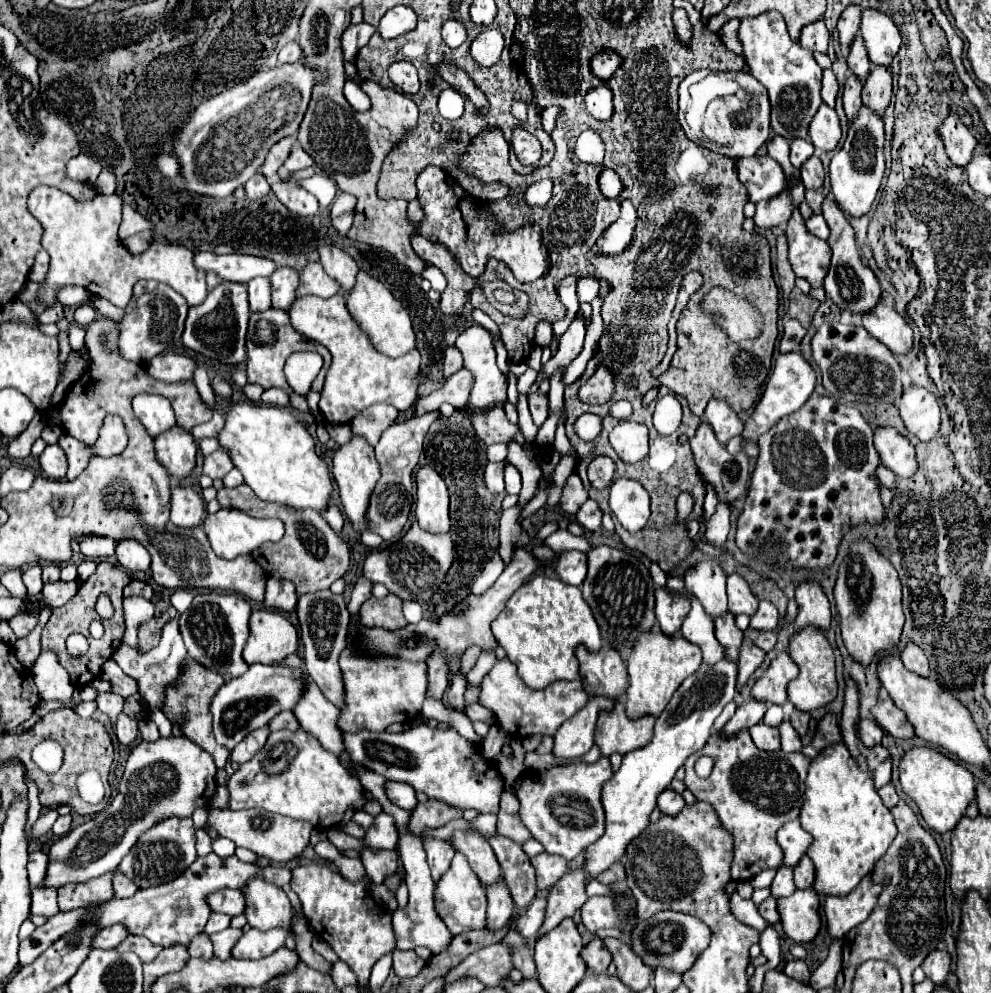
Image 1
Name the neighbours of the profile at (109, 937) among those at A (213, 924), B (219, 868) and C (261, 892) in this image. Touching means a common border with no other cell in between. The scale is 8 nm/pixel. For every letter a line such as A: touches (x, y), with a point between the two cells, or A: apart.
A: apart
B: touches (116, 923)
C: apart

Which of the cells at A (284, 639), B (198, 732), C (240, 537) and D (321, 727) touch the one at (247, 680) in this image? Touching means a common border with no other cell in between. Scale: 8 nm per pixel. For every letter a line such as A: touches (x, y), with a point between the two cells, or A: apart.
A: touches (260, 663)
B: touches (212, 720)
C: apart
D: touches (301, 696)

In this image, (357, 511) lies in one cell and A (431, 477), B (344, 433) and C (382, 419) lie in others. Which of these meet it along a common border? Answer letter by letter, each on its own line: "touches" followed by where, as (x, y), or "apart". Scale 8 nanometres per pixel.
A: apart
B: touches (347, 442)
C: touches (364, 439)

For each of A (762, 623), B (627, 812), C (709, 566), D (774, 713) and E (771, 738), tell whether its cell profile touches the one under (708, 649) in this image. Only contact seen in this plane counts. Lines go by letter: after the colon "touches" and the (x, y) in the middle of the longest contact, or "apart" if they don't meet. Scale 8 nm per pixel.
A: apart
B: touches (714, 663)
C: touches (702, 607)
D: apart
E: apart

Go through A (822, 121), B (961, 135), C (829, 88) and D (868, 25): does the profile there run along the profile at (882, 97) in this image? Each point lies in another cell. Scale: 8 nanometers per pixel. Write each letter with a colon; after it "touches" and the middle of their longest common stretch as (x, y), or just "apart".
A: apart
B: apart
C: apart
D: touches (881, 65)

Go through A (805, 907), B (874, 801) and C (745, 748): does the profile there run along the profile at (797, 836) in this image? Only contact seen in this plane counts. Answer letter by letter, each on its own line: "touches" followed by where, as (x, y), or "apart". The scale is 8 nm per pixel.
A: apart
B: touches (808, 832)
C: touches (776, 838)

